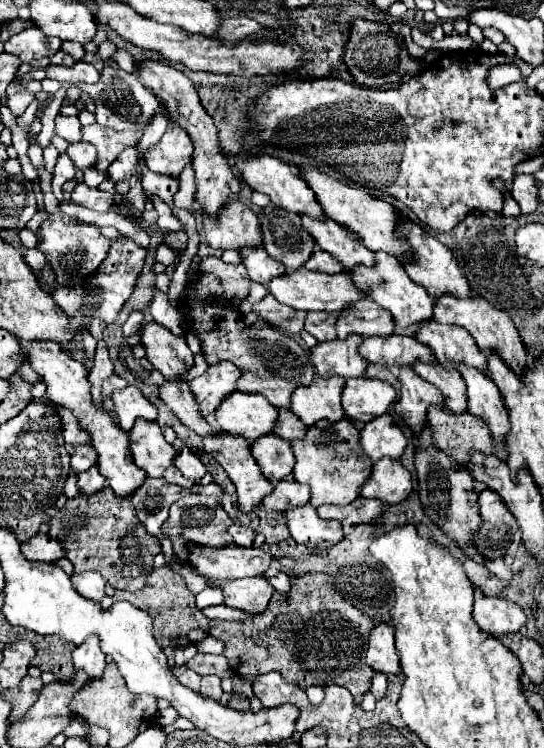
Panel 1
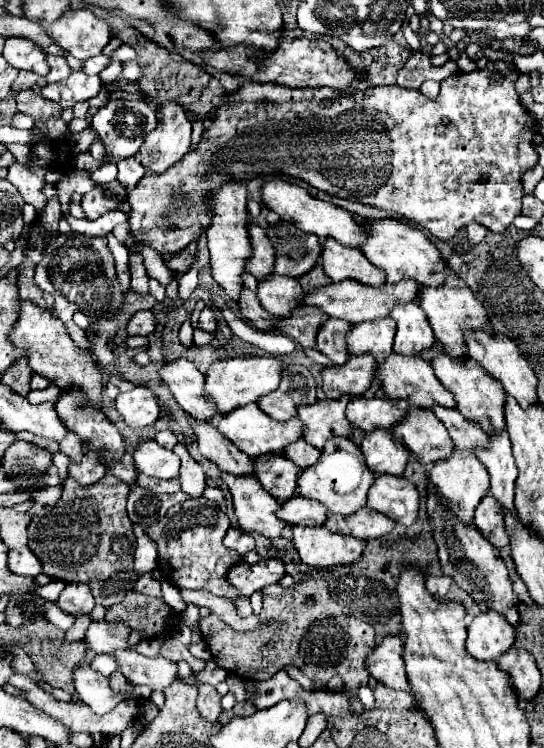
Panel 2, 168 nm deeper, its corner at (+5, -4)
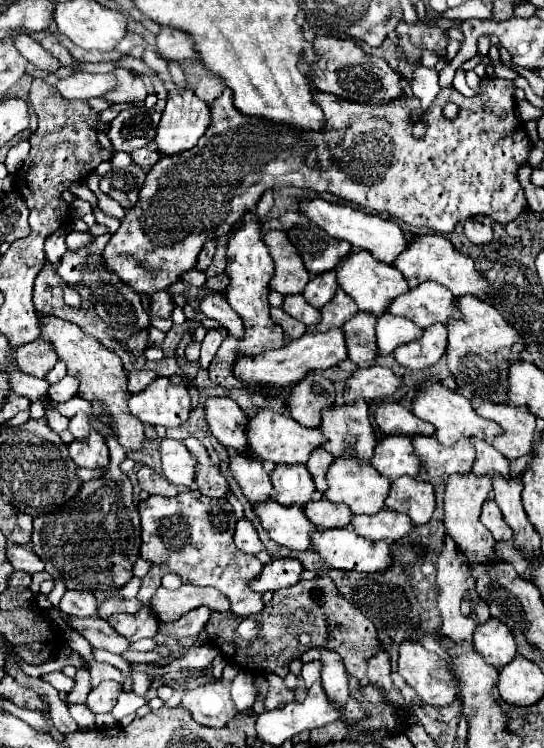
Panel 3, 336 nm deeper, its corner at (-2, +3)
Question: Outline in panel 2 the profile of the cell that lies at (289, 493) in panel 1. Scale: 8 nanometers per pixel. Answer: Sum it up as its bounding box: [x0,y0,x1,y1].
[276,496,328,526]

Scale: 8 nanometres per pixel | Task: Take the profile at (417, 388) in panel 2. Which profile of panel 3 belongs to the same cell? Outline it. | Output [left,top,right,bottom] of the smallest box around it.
[413,379,499,445]

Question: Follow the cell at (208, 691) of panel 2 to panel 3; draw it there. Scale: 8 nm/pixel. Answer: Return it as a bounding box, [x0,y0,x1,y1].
[181,681,237,727]

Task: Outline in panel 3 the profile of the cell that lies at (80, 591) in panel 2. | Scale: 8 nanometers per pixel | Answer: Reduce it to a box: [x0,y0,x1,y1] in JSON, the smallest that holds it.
[59,591,97,617]

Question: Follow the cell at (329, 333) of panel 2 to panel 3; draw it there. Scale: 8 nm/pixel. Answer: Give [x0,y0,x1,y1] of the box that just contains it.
[345,311,377,365]

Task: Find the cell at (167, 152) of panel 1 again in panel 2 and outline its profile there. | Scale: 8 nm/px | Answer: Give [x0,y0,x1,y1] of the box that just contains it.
[140,102,192,174]

